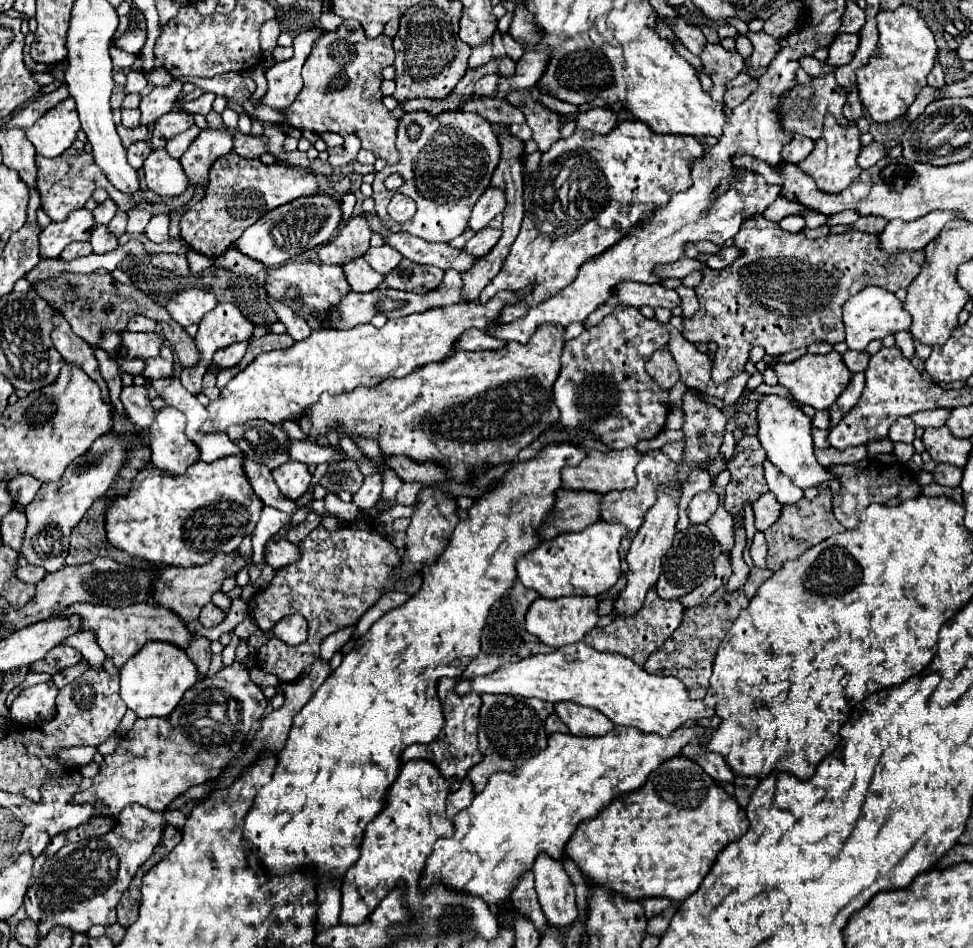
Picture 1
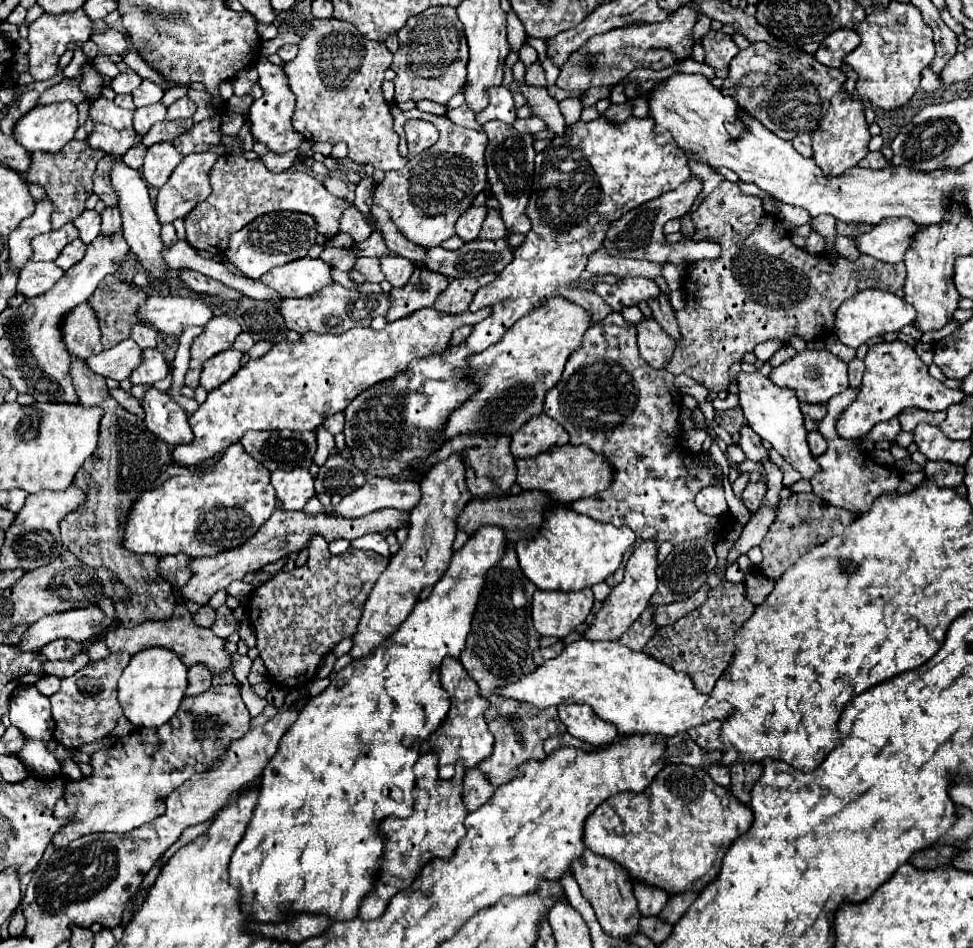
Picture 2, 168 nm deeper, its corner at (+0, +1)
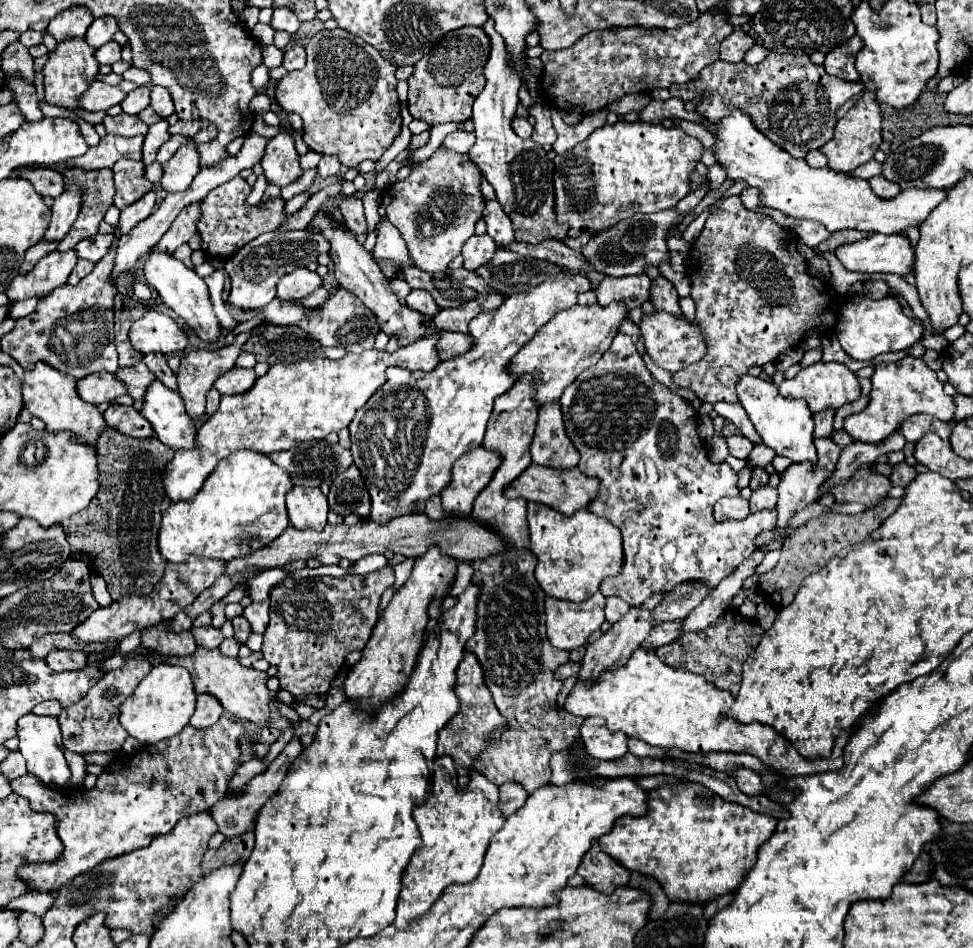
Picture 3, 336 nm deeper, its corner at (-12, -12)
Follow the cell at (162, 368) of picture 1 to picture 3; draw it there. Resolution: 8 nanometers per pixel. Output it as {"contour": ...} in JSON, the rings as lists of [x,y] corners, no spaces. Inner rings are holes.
{"contour":[[[139,362],[139,364],[133,364],[129,368],[119,368],[117,380],[121,380],[127,388],[127,394],[135,402],[139,402],[139,400],[143,400],[145,390],[155,380],[155,376],[153,376],[153,372],[149,372],[149,368],[143,362]]]}

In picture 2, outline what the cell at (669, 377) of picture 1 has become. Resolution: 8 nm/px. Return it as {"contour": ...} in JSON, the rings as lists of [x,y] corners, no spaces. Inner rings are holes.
{"contour":[[[645,319],[637,325],[637,345],[641,357],[653,367],[653,369],[665,369],[669,363],[669,357],[673,357],[675,341],[663,333],[663,329],[655,323],[655,319]]]}

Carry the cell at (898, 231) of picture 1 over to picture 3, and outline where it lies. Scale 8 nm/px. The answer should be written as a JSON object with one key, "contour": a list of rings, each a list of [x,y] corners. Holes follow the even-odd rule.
{"contour":[[[869,234],[861,242],[843,244],[835,256],[847,270],[857,272],[889,272],[905,276],[913,262],[913,250],[905,236]]]}

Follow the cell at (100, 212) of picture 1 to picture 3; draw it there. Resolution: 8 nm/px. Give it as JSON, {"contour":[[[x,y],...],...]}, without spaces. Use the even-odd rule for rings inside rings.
{"contour":[[[95,234],[93,238],[81,240],[75,246],[75,252],[77,252],[79,258],[85,258],[89,262],[97,262],[97,260],[101,260],[105,256],[111,242],[113,242],[113,234]]]}

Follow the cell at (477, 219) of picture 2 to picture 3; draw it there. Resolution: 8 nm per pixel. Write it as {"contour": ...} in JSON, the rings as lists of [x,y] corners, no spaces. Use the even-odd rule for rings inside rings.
{"contour":[[[471,236],[463,246],[463,268],[469,272],[475,272],[479,266],[487,264],[493,258],[493,252],[497,250],[491,236]]]}

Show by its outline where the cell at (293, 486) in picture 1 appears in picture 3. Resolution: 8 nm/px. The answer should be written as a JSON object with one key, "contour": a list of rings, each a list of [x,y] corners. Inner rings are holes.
{"contour":[[[293,488],[287,494],[287,514],[297,530],[321,530],[327,524],[327,498],[319,488]]]}

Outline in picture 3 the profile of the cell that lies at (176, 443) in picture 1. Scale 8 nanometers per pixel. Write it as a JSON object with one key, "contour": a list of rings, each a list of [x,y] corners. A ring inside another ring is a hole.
{"contour":[[[153,380],[145,392],[141,416],[151,422],[157,438],[171,450],[193,448],[197,428],[185,414],[181,396],[171,388],[165,388],[159,380]]]}

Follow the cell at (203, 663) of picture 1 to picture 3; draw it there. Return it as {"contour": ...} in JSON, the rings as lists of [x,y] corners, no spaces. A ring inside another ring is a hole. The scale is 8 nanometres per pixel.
{"contour":[[[199,694],[195,714],[191,716],[191,724],[199,730],[205,730],[205,728],[211,728],[221,718],[221,714],[223,714],[223,708],[217,698],[209,694]]]}

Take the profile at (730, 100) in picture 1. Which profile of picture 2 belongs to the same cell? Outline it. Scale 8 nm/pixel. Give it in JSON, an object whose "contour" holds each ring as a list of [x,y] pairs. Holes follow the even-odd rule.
{"contour":[[[753,43],[731,61],[723,95],[733,97],[741,109],[761,121],[771,133],[791,141],[795,135],[813,133],[819,127],[831,97],[843,91],[845,81],[847,77],[841,69],[825,67],[809,53],[789,59],[767,43]],[[779,61],[783,61],[783,67],[777,65]]]}

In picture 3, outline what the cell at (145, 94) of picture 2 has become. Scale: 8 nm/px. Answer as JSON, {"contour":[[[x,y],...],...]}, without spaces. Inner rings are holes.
{"contour":[[[153,86],[151,88],[151,108],[161,116],[161,118],[169,118],[175,112],[171,94],[167,92],[167,88],[161,86]]]}

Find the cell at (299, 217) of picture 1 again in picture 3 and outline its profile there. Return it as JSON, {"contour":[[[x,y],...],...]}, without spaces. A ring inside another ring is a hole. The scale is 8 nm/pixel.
{"contour":[[[305,230],[297,232],[285,232],[281,238],[281,232],[267,232],[245,244],[233,260],[227,260],[225,272],[231,278],[231,294],[229,304],[239,310],[261,310],[275,298],[275,284],[281,276],[289,274],[295,268],[307,266],[309,262],[317,262],[317,256],[329,252],[329,242],[325,242],[325,236],[321,234],[307,234]],[[283,240],[283,244],[281,244]],[[283,246],[283,248],[281,248]]]}

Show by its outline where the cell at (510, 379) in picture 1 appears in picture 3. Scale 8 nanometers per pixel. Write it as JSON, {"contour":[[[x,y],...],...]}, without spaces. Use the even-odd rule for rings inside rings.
{"contour":[[[609,304],[609,306],[573,306],[559,314],[555,314],[515,356],[509,364],[509,372],[515,378],[523,374],[531,374],[535,378],[535,400],[539,404],[559,400],[563,390],[587,368],[595,366],[603,352],[611,346],[613,338],[619,332],[621,322],[629,318],[629,310],[625,304]]]}

